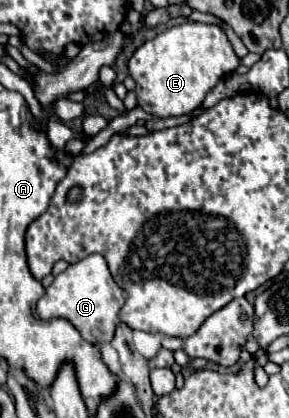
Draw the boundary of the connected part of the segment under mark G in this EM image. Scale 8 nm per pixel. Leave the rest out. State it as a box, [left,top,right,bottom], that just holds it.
[37,255,125,345]

